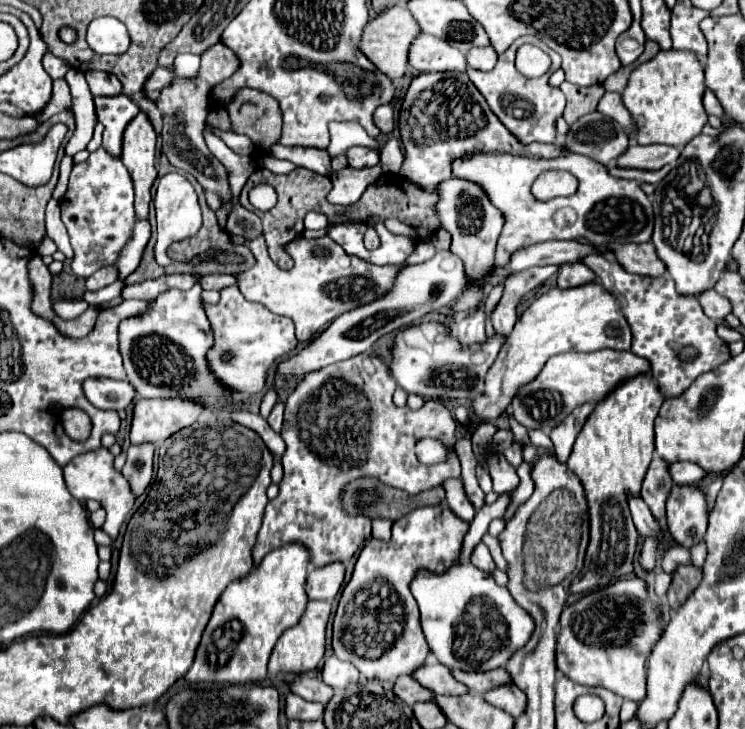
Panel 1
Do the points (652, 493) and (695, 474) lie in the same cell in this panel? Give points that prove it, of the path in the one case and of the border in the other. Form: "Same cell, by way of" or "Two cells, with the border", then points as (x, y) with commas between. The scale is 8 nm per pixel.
Two cells, with the border (670, 464), (668, 465), (668, 471), (670, 471), (671, 473), (674, 485)

